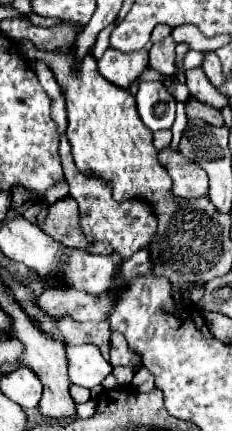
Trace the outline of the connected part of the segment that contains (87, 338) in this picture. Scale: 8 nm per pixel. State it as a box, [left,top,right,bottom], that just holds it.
[56,316,110,358]

